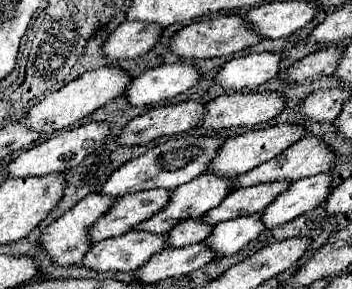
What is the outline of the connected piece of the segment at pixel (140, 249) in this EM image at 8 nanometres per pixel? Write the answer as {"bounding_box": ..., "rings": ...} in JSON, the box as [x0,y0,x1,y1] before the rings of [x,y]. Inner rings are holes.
{"bounding_box":[82,231,168,271],"rings":[[[130,231],[126,235],[94,243],[82,265],[94,271],[134,271],[166,247],[168,235]]]}

